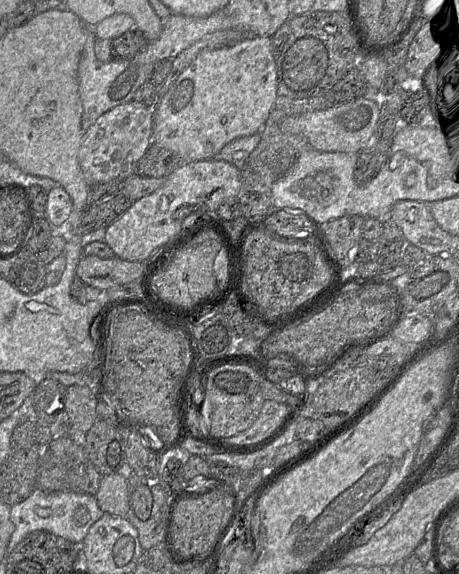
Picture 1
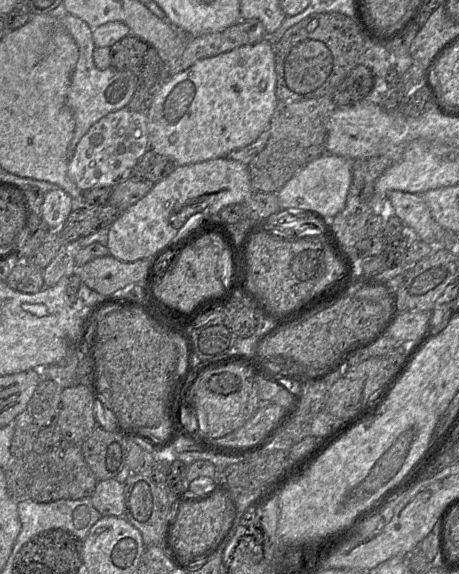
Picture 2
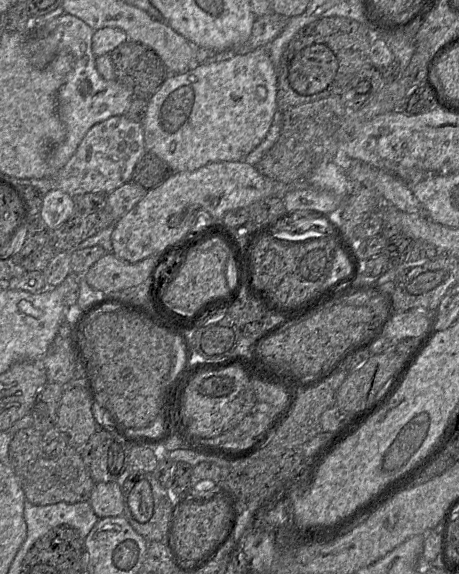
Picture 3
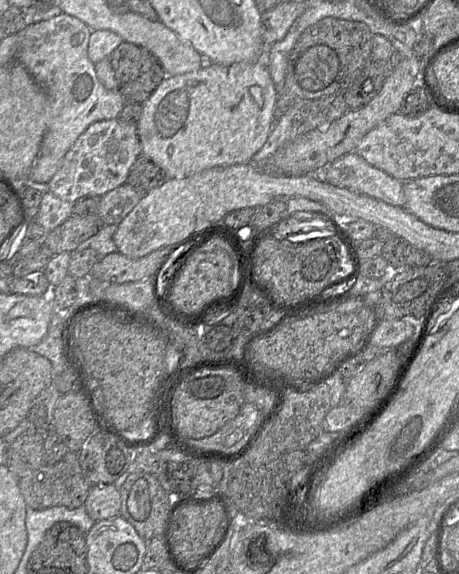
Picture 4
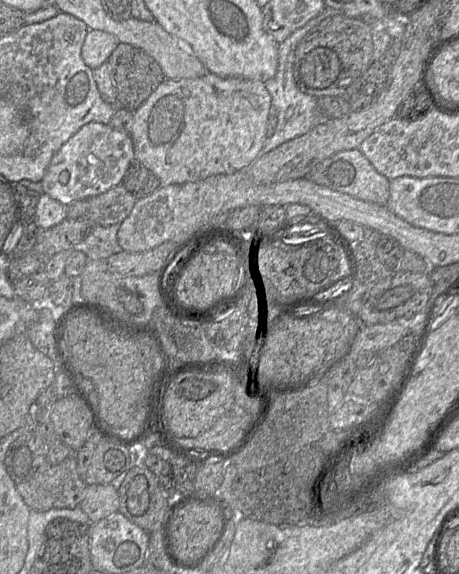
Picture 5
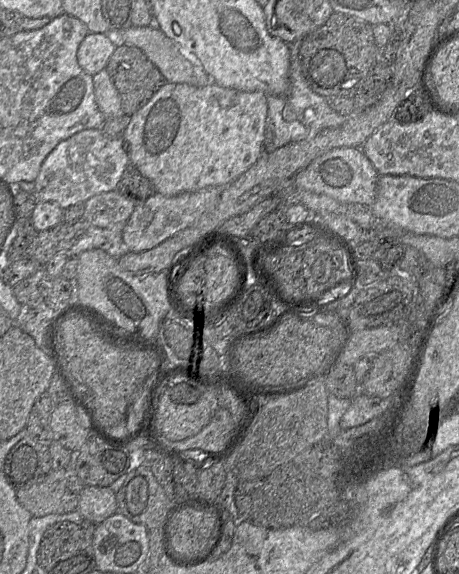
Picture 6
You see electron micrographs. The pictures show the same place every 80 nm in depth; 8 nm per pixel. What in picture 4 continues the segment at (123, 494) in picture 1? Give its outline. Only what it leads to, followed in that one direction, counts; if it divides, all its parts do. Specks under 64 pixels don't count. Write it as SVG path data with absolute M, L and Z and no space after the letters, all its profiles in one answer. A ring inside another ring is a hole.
M114 484L92 485L84 502L93 521L114 518L121 514L120 491Z

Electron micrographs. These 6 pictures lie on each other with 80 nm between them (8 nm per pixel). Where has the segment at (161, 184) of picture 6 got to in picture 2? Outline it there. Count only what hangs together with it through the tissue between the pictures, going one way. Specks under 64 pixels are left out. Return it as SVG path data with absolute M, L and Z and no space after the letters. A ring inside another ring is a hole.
M269 37L252 45L240 46L229 52L196 61L187 70L168 78L168 80L154 92L152 104L147 112L149 148L157 153L172 158L177 166L227 157L230 152L254 142L259 135L269 127L271 118L278 104L276 81L274 46L269 40Z

